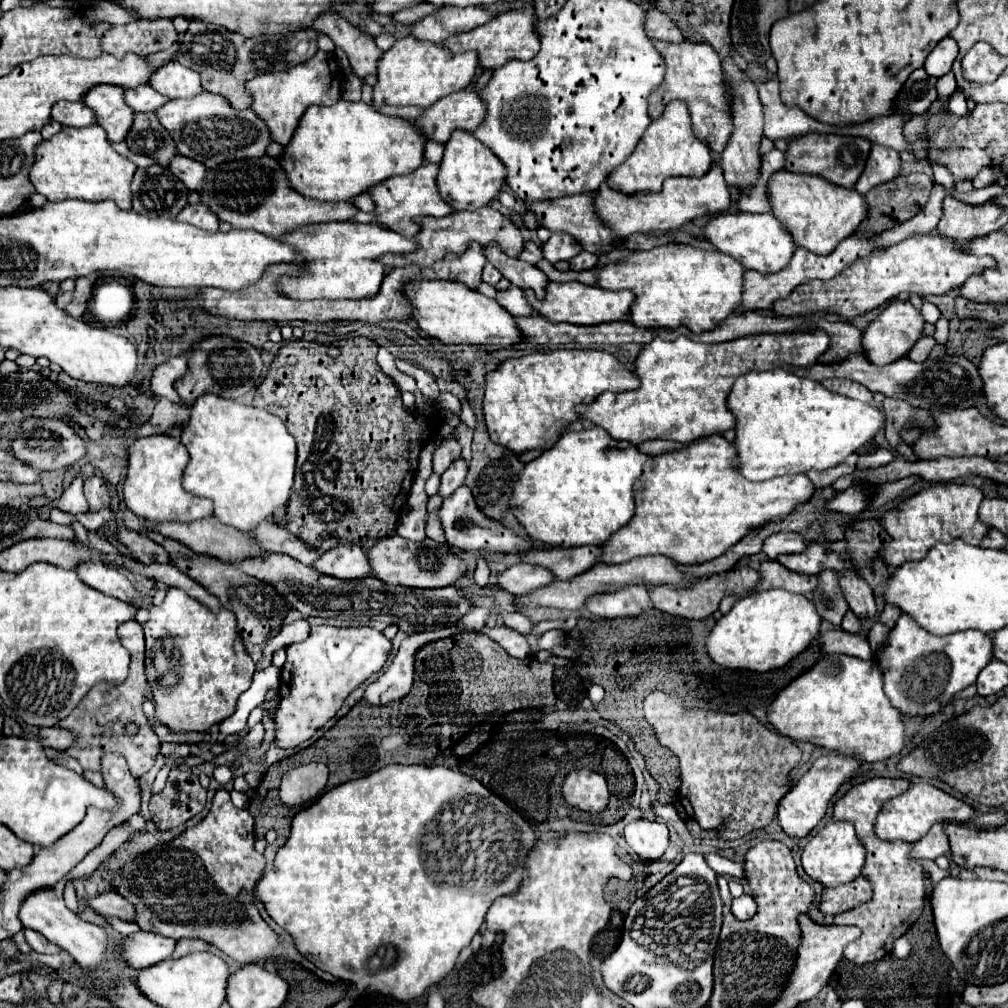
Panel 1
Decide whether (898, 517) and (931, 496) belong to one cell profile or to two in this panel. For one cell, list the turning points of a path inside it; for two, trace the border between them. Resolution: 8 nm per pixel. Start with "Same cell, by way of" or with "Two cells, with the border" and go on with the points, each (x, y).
Same cell, by way of (914, 513), (918, 503)

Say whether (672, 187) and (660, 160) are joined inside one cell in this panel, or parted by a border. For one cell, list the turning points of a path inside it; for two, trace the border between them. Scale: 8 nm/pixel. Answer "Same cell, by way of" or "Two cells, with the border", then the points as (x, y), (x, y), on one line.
Two cells, with the border (606, 183), (609, 185), (609, 188), (628, 195), (660, 192), (663, 182), (667, 178), (704, 176), (712, 168), (716, 160)

